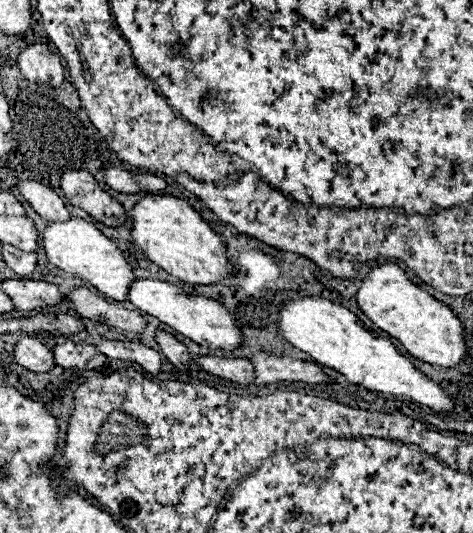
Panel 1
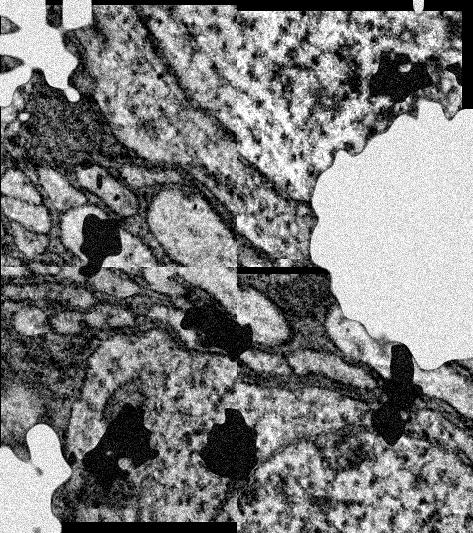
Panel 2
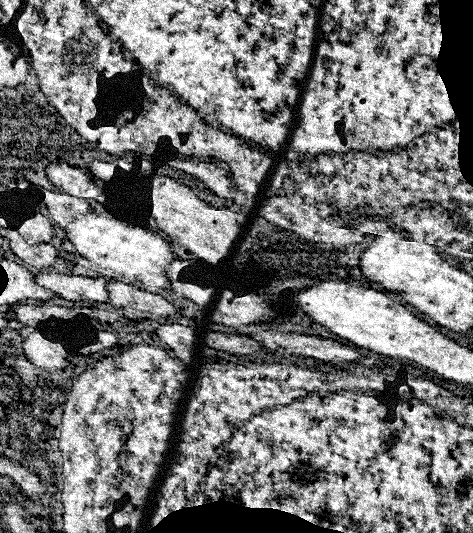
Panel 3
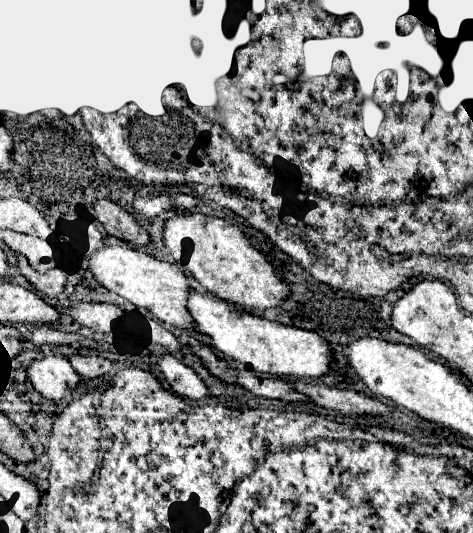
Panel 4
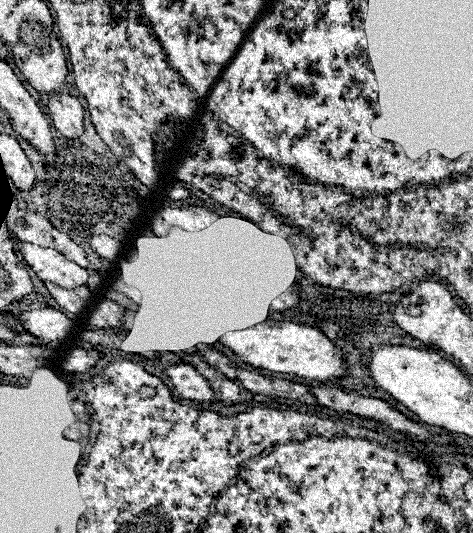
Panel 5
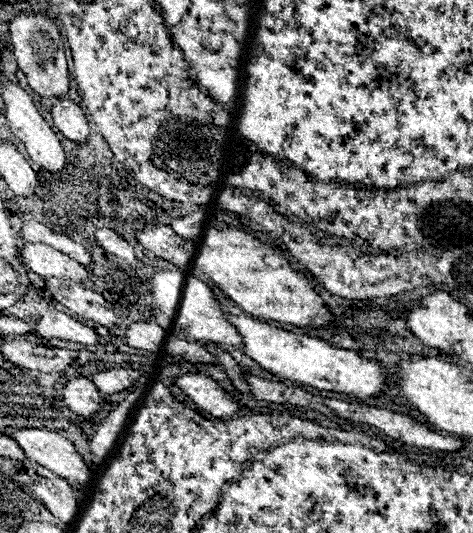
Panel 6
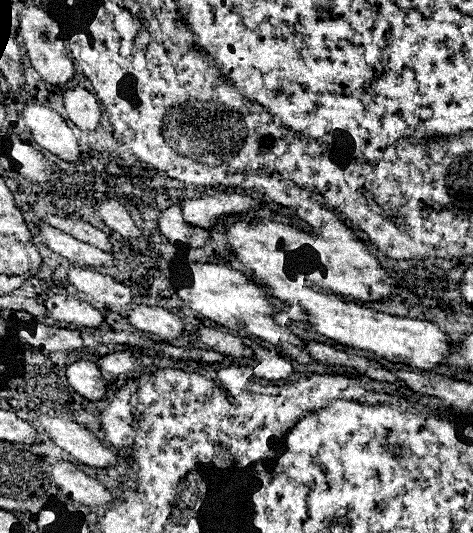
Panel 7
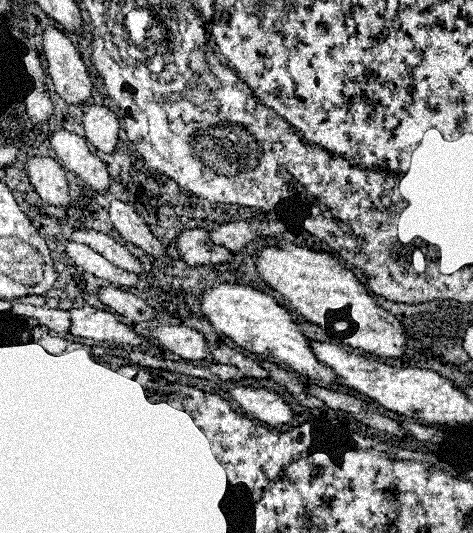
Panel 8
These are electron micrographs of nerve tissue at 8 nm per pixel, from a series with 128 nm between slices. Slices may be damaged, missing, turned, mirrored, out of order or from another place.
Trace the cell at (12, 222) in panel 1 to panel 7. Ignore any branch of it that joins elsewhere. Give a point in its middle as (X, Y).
(79, 254)

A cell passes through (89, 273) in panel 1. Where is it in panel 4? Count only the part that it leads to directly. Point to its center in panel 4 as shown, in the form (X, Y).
(153, 285)

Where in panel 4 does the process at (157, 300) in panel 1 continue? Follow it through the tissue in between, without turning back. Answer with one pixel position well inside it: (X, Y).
(271, 348)

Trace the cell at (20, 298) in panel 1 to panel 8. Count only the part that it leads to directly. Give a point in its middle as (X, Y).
(188, 344)

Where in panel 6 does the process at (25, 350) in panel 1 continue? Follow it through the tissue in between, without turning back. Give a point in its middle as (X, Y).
(81, 395)

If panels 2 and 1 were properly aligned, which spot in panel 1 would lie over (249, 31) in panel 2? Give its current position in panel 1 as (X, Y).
(244, 32)

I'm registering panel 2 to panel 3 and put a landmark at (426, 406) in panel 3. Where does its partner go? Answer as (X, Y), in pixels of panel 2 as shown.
(451, 453)

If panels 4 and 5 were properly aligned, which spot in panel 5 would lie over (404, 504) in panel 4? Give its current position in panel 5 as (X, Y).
(398, 500)

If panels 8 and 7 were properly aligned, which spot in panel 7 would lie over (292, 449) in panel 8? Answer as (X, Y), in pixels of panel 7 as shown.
(306, 409)

